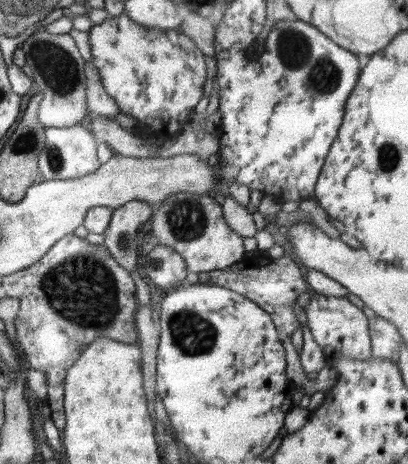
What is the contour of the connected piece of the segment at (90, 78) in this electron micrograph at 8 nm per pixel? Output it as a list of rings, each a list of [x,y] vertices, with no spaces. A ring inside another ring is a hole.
[[[87,62],[84,73],[86,73],[86,104],[89,112],[100,114],[107,119],[116,119],[116,116],[121,113],[118,109],[118,103],[104,89],[98,70],[91,62]]]

